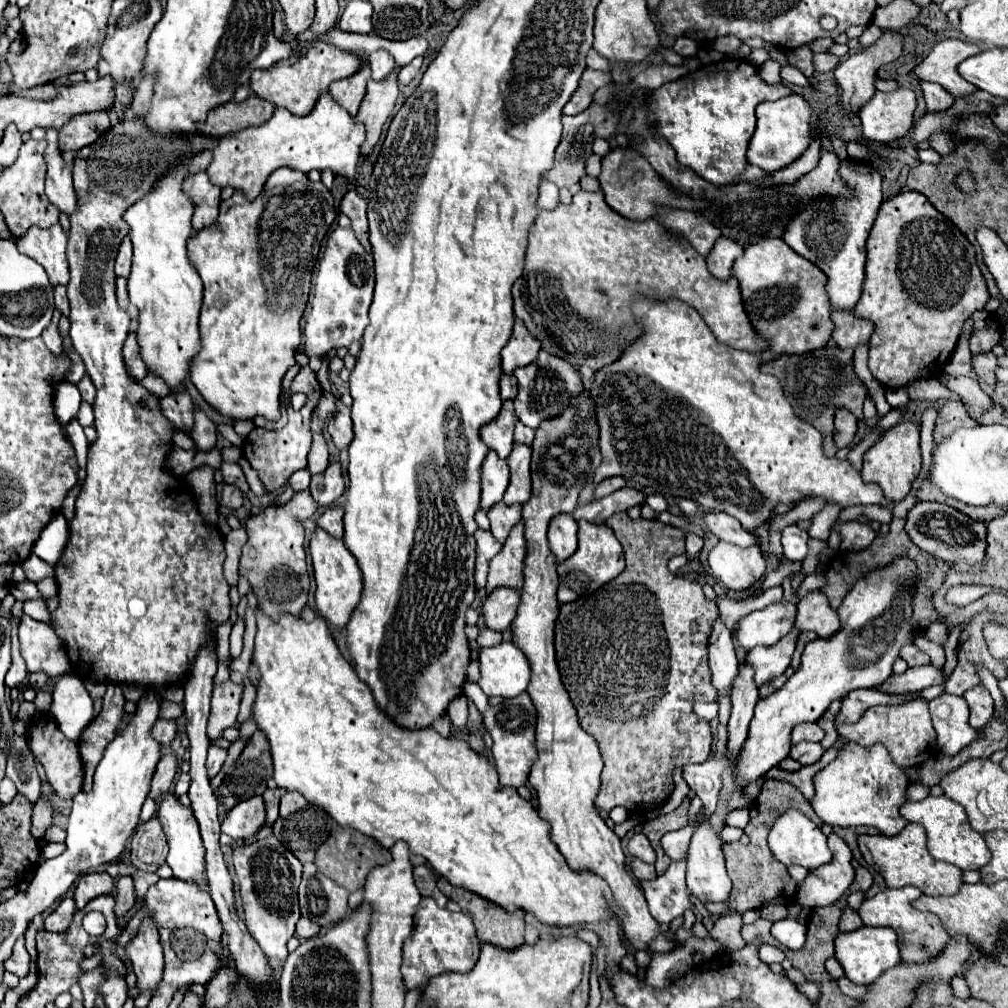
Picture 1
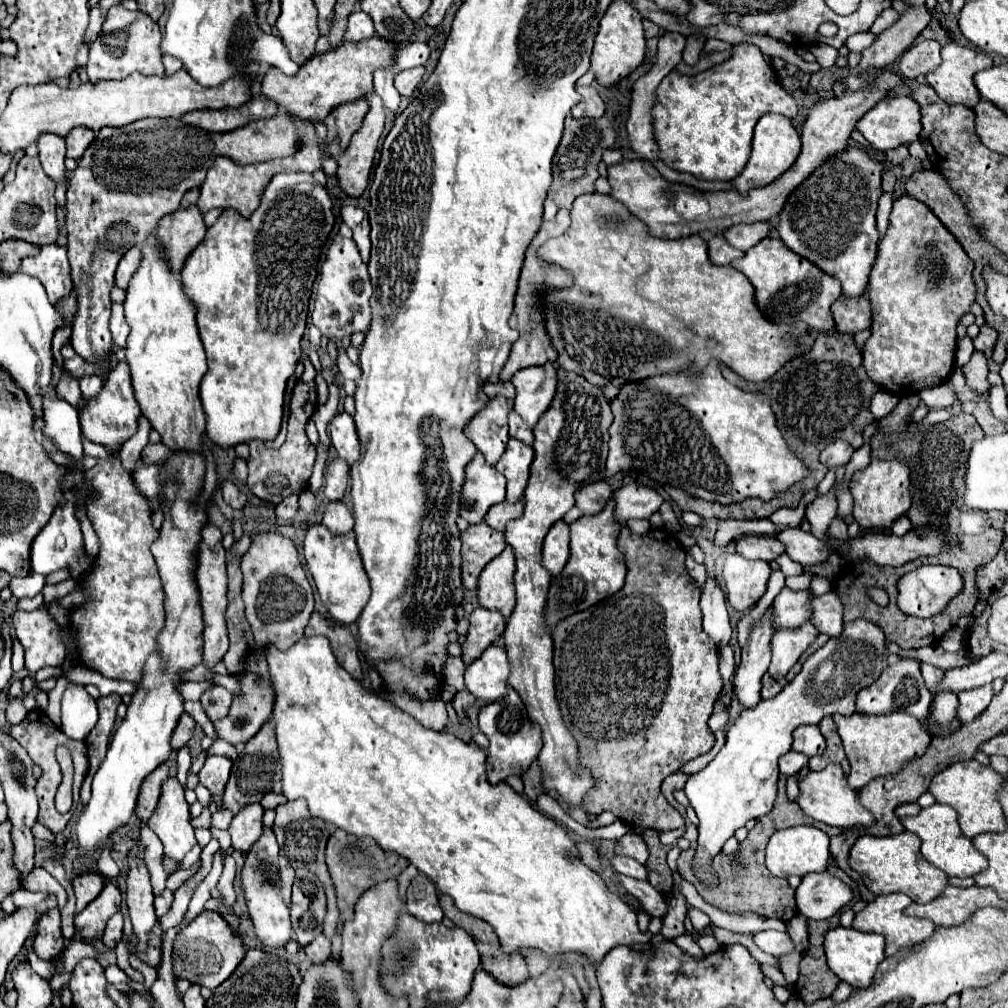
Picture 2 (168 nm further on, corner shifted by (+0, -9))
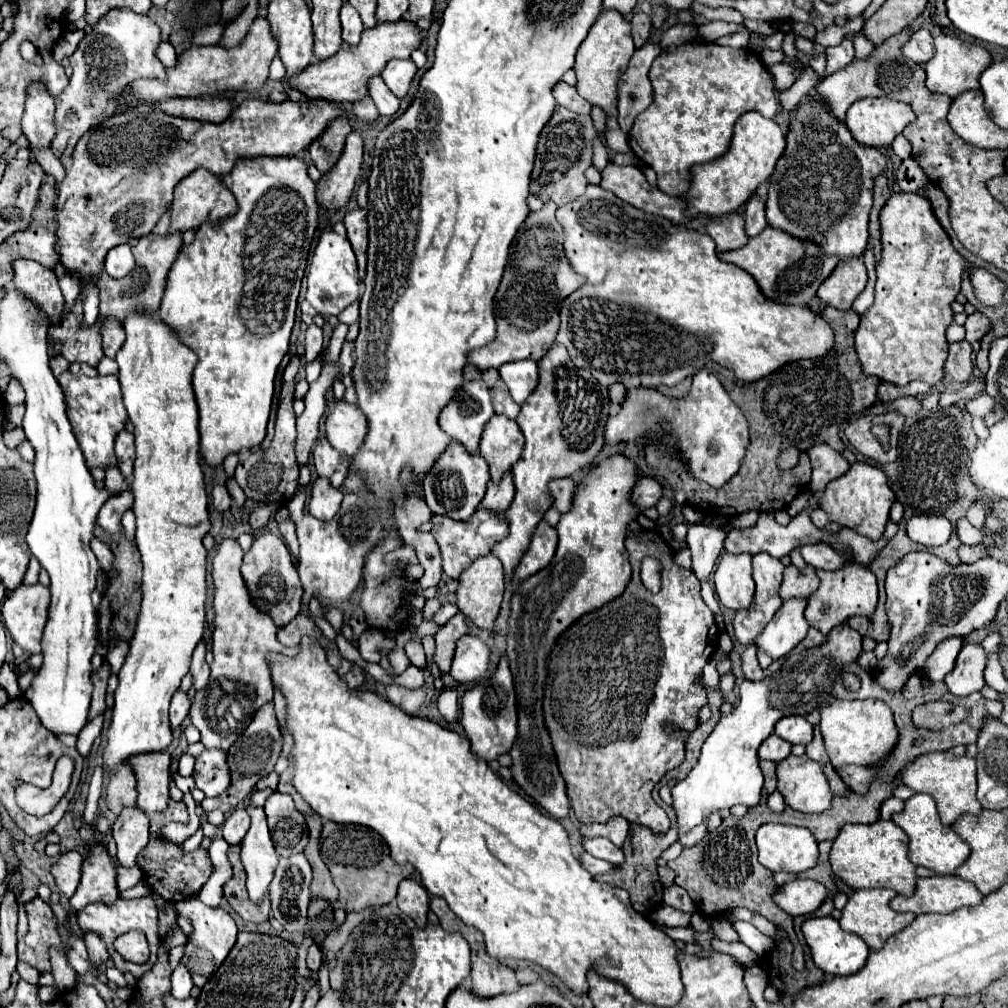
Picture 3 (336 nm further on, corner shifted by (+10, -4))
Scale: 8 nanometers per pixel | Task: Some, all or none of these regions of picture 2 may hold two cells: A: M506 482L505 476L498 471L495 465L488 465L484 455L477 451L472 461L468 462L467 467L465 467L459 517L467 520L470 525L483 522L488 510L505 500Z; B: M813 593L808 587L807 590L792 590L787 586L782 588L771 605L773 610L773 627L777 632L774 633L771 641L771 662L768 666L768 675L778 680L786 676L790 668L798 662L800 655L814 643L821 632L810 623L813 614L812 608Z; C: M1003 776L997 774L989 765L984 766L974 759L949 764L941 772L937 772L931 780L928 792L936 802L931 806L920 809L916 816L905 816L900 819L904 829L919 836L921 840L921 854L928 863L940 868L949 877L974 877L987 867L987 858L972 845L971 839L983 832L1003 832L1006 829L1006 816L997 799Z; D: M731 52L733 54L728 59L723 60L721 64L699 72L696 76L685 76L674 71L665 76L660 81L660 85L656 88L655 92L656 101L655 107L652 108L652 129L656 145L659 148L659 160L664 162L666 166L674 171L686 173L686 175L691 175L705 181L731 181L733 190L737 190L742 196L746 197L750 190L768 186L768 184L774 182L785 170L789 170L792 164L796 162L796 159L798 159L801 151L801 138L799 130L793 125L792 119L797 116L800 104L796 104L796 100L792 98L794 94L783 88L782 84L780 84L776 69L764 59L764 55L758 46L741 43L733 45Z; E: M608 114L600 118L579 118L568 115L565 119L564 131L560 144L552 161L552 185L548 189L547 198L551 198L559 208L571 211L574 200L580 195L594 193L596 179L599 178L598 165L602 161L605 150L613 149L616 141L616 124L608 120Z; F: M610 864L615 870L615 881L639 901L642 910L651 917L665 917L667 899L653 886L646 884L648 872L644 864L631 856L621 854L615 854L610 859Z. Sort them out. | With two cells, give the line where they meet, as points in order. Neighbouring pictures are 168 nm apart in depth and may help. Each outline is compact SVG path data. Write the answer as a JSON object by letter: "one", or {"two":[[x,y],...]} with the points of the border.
{"A":"one","B":{"two":[[809,621],[807,620],[798,627],[784,627],[777,631]]},"C":{"two":[[936,802],[946,803],[956,812],[959,829],[970,839]]},"D":{"two":[[791,119],[779,113],[764,113],[753,128],[750,153],[745,165],[730,180]]},"E":"one","F":{"two":[[615,872],[635,877],[640,882],[645,883]]}}

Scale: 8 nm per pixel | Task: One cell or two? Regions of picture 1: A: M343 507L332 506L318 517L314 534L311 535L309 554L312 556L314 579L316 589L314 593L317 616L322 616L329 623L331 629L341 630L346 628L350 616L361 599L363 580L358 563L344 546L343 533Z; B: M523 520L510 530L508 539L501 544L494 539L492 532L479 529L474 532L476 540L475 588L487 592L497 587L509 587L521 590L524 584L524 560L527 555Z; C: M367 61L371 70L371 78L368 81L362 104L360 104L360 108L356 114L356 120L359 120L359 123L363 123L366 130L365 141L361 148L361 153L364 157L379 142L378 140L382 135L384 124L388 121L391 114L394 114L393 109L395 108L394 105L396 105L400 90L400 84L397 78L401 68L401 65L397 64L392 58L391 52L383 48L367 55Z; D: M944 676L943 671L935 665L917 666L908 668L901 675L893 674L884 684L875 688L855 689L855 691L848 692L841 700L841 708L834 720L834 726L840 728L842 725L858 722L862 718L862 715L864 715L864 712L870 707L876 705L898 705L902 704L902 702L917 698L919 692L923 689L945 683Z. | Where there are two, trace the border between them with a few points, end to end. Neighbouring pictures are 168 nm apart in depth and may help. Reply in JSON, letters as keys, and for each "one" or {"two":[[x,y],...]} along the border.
{"A":{"two":[[316,527],[321,527],[332,536],[342,539]]},"B":{"two":[[503,544],[489,561],[485,588]]},"C":{"two":[[397,64],[383,78],[370,78]]},"D":{"two":[[875,688],[890,694],[918,692]]}}

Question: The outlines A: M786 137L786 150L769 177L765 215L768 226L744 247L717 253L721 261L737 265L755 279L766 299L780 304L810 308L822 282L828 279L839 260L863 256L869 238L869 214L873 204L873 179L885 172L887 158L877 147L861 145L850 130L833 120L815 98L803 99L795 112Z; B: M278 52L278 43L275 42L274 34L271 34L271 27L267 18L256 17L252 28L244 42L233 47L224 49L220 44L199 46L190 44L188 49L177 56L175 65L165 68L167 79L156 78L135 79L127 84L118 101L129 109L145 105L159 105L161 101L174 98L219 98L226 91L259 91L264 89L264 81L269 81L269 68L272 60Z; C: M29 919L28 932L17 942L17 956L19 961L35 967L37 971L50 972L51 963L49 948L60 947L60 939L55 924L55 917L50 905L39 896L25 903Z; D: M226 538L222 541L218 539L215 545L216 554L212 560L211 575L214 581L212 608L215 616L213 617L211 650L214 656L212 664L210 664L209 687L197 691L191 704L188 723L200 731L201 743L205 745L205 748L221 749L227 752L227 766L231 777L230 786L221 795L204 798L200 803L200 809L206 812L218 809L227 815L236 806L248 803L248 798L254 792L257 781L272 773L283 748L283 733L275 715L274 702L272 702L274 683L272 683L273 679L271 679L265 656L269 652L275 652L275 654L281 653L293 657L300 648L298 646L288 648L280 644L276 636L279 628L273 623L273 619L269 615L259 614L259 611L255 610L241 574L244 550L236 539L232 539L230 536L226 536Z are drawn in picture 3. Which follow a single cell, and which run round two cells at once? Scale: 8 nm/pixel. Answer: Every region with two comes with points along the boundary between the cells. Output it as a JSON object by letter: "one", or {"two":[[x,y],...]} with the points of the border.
{"A":{"two":[[768,225],[784,230],[801,240],[809,241],[817,245],[828,255],[839,259]]},"B":"one","C":"one","D":{"two":[[271,702],[266,702],[253,715],[247,727],[229,747],[228,751]]}}

